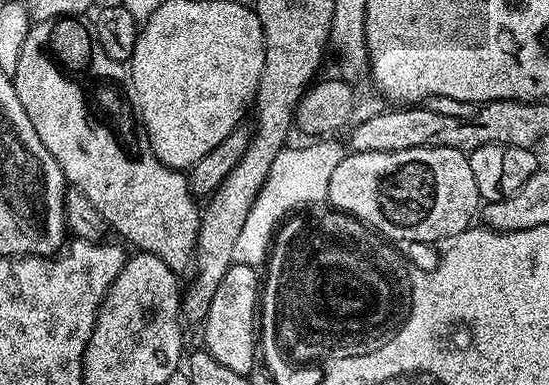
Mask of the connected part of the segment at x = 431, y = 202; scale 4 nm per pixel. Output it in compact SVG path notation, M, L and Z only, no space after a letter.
M415 147L407 151L350 152L342 156L339 167L331 175L328 204L353 209L354 215L369 217L373 225L381 225L394 235L404 235L408 242L451 239L474 224L482 204L475 175L471 175L468 156L451 147Z

